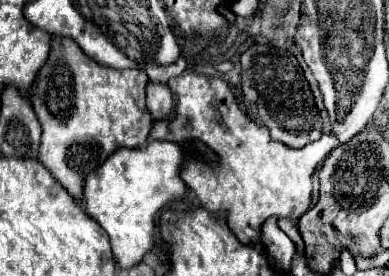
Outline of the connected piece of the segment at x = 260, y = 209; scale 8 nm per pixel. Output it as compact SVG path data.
M183 70L179 76L173 76L169 80L171 94L175 98L175 106L169 118L157 120L151 128L151 138L157 140L169 140L175 144L181 144L183 148L189 148L195 140L203 142L207 148L211 148L217 154L217 162L209 164L197 154L187 154L183 162L180 176L183 182L195 190L201 206L205 206L211 212L227 212L227 224L233 230L233 234L243 244L253 244L261 238L261 224L269 216L277 218L301 218L307 208L311 206L311 174L315 170L315 164L321 162L335 146L335 136L325 134L313 144L307 144L305 148L289 148L283 142L275 142L269 136L269 130L265 124L253 122L237 104L235 94L231 92L229 84L221 78L211 78L193 70Z

